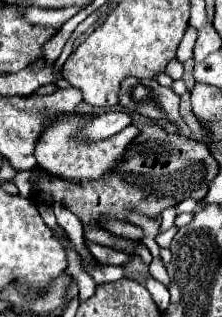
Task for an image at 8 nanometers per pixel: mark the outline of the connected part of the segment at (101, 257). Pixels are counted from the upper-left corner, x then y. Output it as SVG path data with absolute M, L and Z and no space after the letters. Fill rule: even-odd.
M87 242L87 248L91 250L91 254L95 256L95 260L99 264L113 264L113 266L121 266L127 264L131 260L131 255L125 252L119 252L115 248L107 248L107 246L99 246L95 242Z

